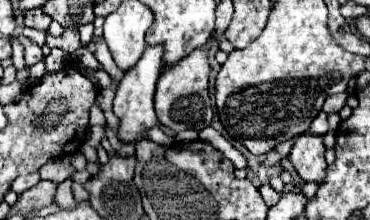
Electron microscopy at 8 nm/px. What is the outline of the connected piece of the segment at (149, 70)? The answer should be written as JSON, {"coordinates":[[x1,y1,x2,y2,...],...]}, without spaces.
{"coordinates":[[156,44,156,46,146,46,142,58,136,62,134,68,130,68,122,82,118,84,118,90,116,90,116,96,114,96,114,114,120,118,120,140,122,142,132,142,136,140,138,134,144,134,148,128,154,128,158,126,168,136,176,136,175,132,172,132,170,128,158,124,158,116,156,116,156,110,154,110,154,92,156,92,156,82,158,82,158,76,164,68,164,46]]}

